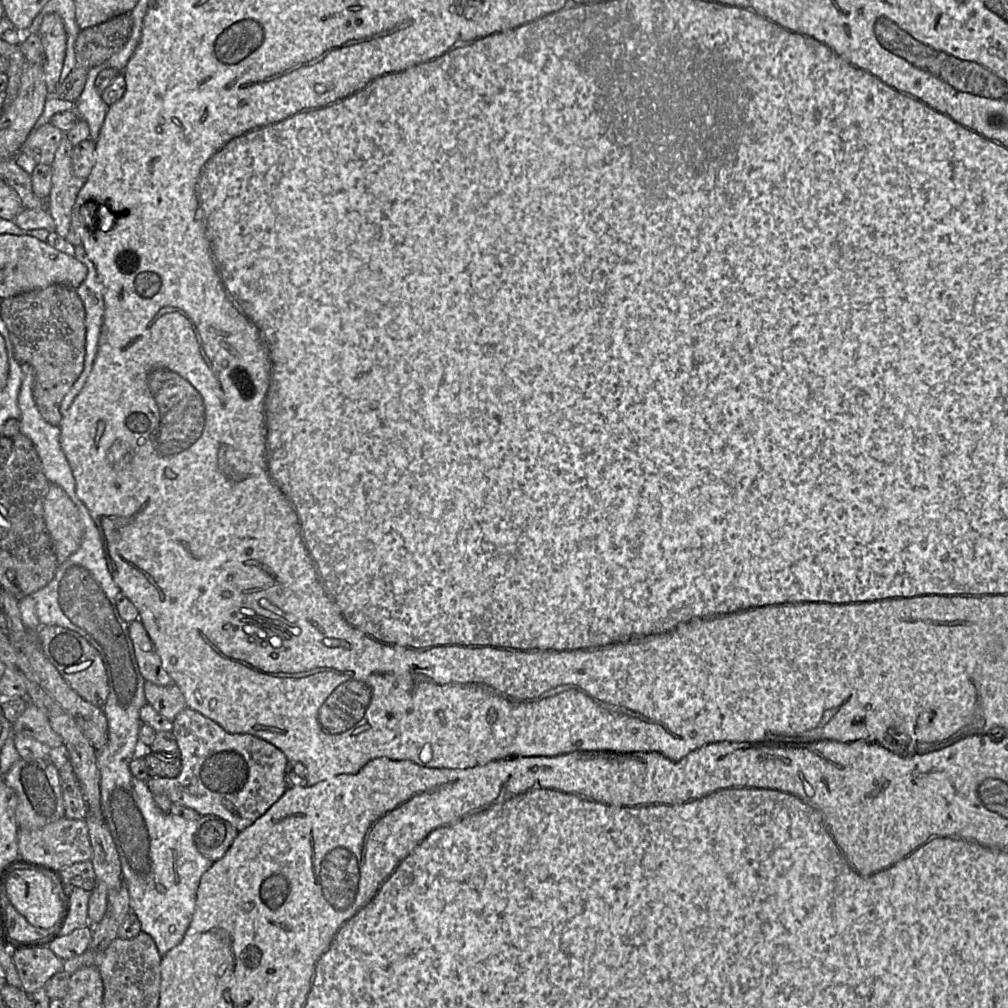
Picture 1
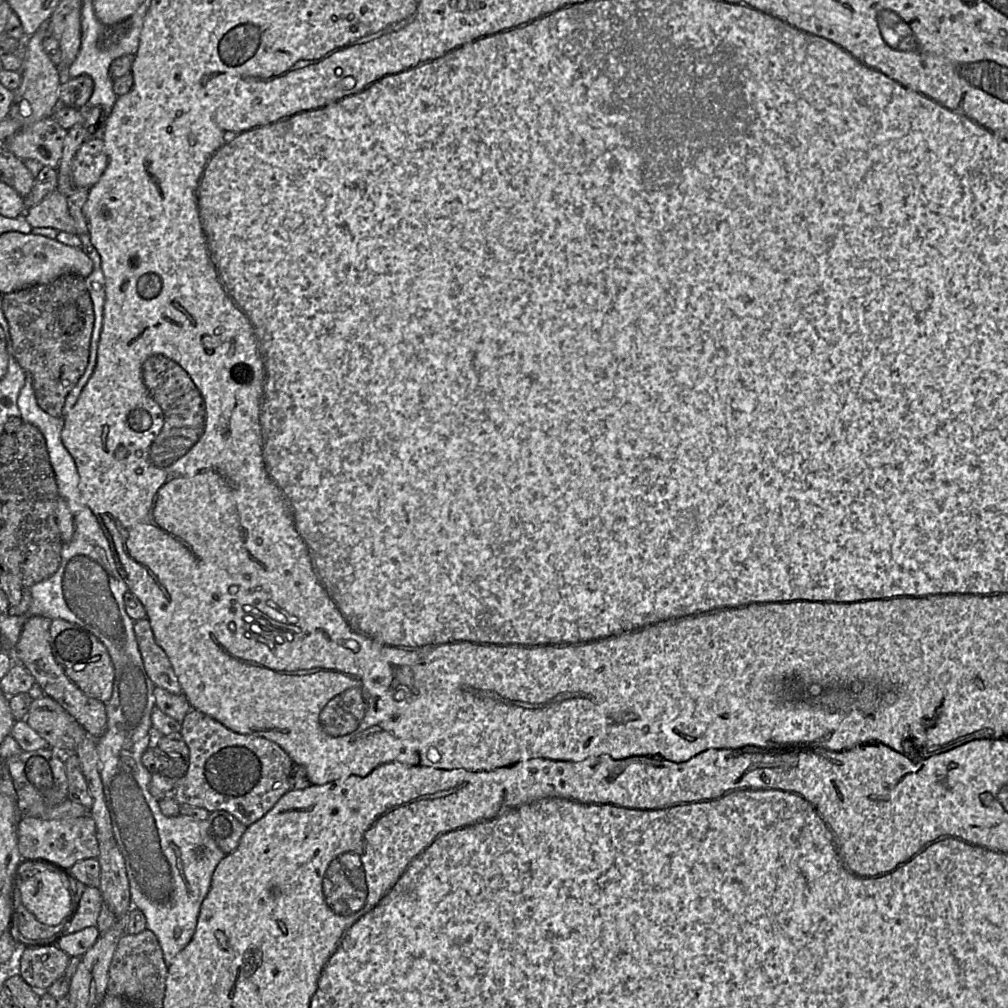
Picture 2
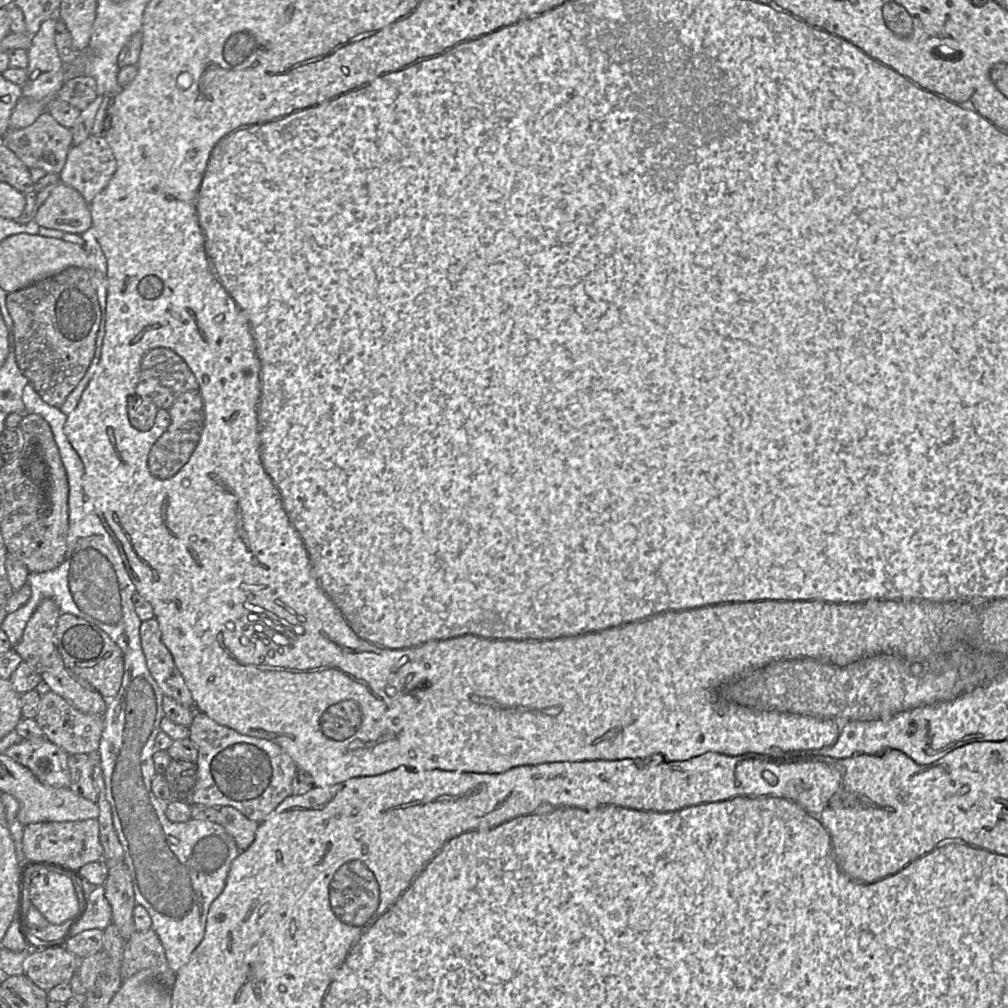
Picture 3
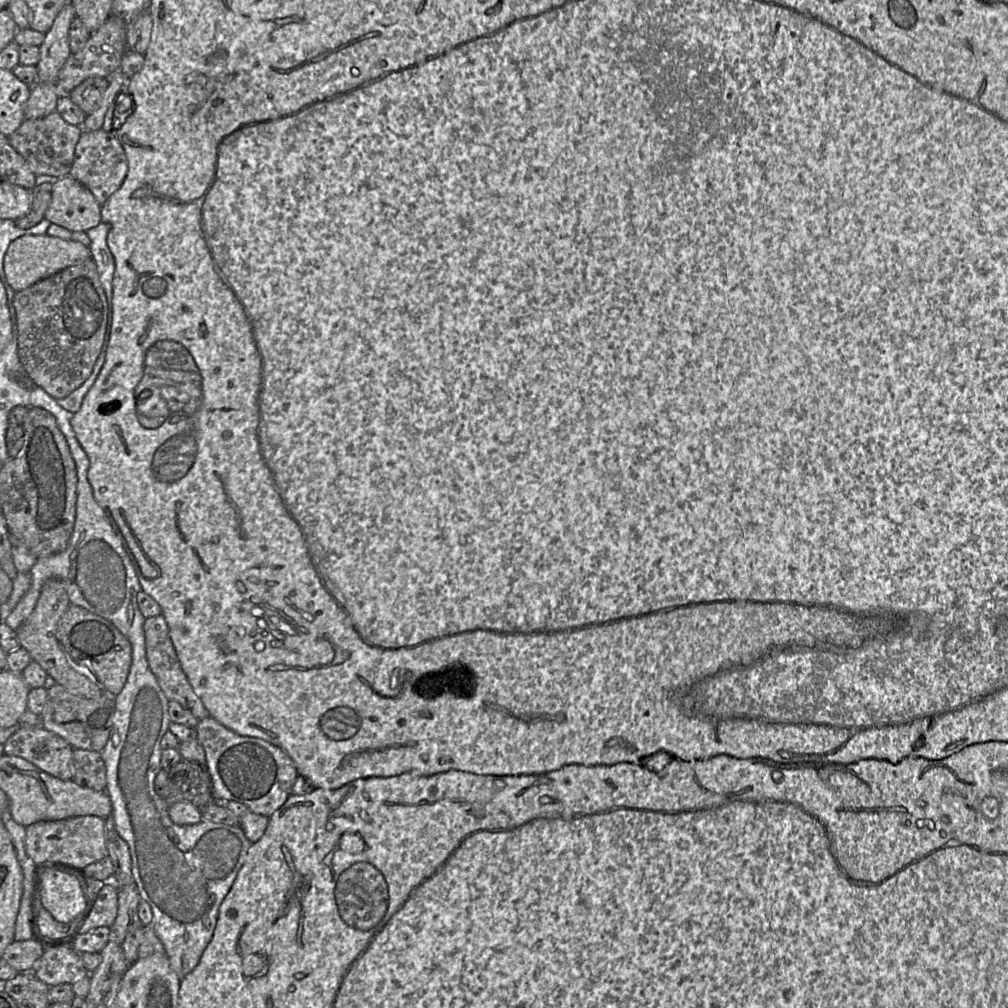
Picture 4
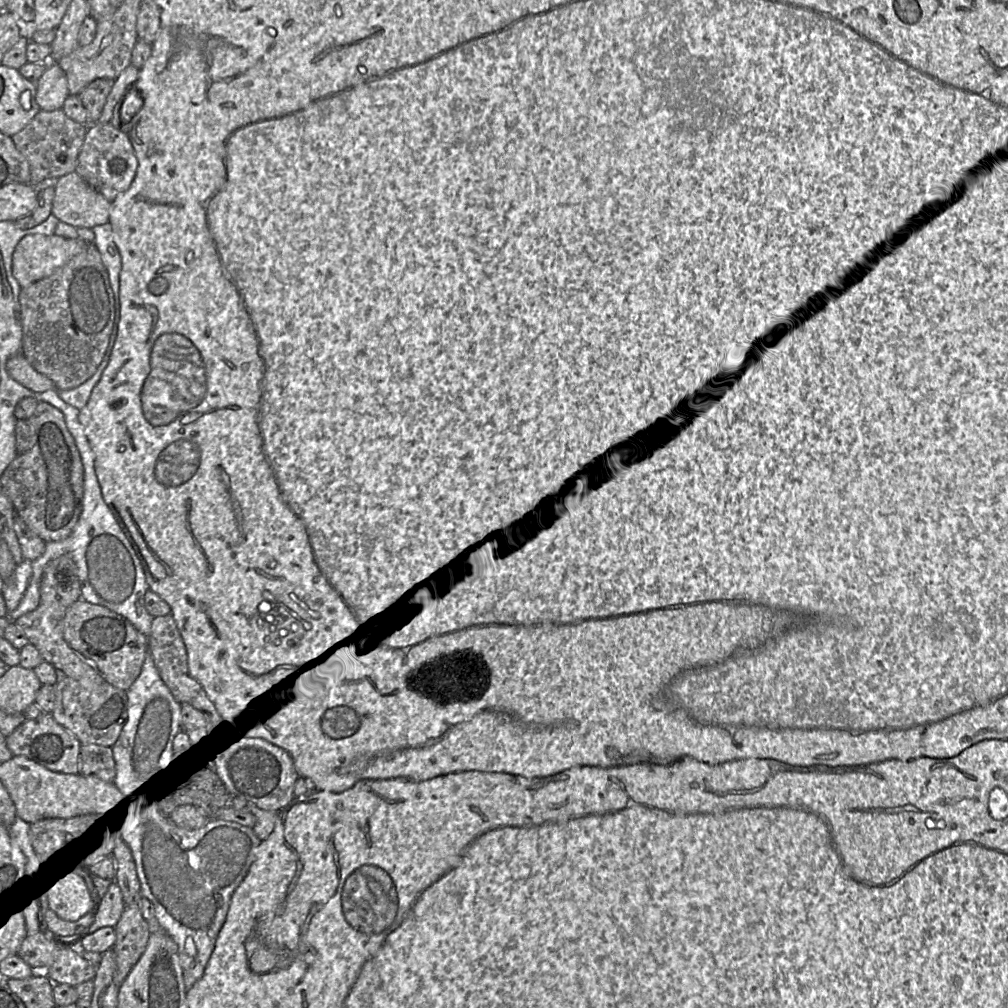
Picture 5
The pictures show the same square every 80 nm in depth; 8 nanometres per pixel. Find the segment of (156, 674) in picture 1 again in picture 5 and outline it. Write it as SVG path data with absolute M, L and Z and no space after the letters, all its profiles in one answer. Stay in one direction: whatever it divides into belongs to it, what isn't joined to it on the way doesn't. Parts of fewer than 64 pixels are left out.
M171 614L154 617L148 636L148 648L162 681L177 702L189 704L200 711L207 725L223 722L202 686L189 674L185 644Z

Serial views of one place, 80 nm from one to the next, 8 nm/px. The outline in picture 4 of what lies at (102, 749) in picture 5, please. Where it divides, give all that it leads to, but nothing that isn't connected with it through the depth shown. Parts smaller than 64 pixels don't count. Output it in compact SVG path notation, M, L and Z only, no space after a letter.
M74 749L72 753L72 780L95 791L106 789L106 766L101 752Z

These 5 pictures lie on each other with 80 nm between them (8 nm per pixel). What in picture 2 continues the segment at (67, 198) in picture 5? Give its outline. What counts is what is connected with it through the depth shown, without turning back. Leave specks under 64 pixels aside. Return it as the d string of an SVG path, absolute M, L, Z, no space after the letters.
M57 189L37 205L27 209L24 217L34 228L51 227L75 233L74 220L69 213L67 200Z

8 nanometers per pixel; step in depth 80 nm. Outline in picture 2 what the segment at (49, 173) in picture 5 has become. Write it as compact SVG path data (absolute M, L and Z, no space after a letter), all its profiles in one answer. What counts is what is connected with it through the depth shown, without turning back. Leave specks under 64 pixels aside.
M45 117L7 138L3 144L18 158L33 159L44 166L57 168L67 130L52 117Z

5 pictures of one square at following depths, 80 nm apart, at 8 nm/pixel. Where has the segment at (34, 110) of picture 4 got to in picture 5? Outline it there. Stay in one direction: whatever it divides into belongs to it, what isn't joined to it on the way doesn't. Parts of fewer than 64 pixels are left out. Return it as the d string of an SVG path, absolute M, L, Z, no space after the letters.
M50 62L35 86L40 111L62 109L69 90L66 74L59 63Z

